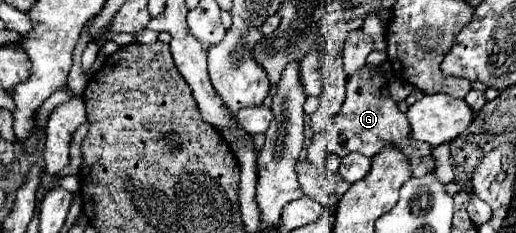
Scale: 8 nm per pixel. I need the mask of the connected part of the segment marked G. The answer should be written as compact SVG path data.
M363 66L351 82L347 82L347 98L339 110L339 114L331 120L331 130L329 130L329 150L335 152L337 156L345 156L349 152L361 152L367 158L375 156L383 144L391 142L395 144L409 160L413 168L413 176L421 178L429 174L435 166L433 160L433 146L427 142L417 142L411 140L411 124L403 112L399 112L397 104L389 96L387 80L377 72L375 66Z

